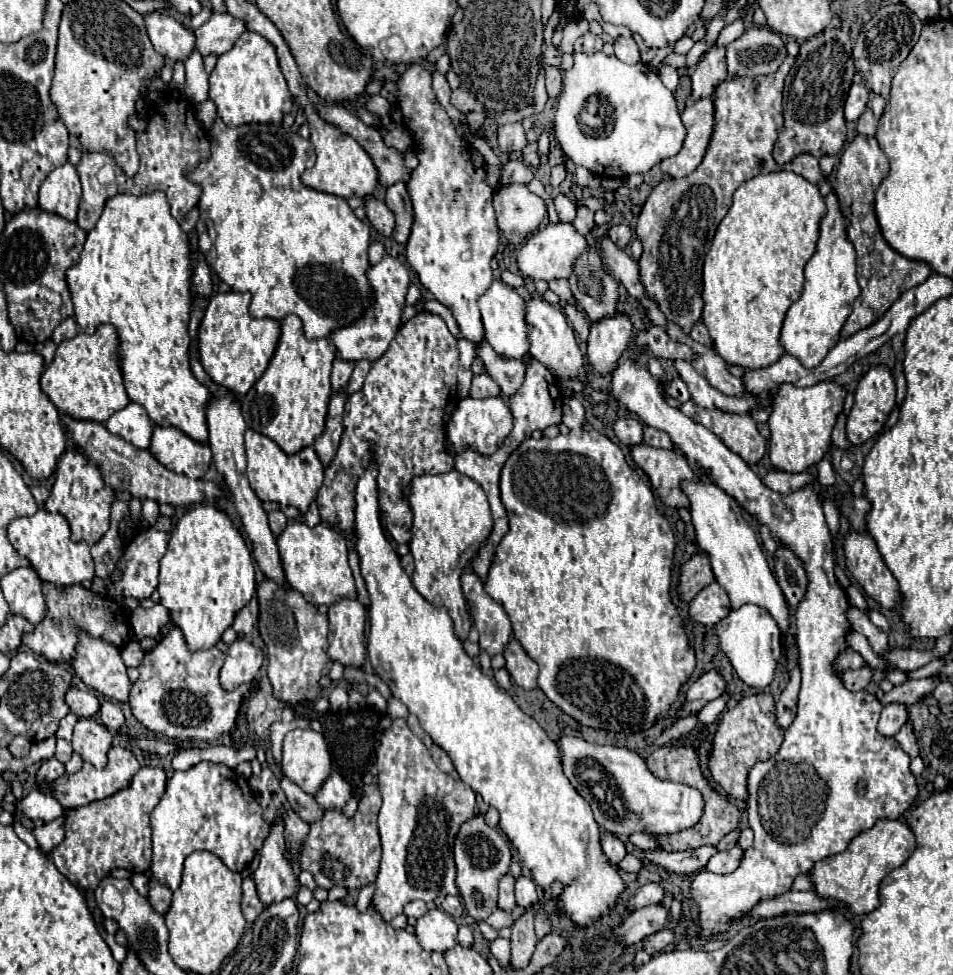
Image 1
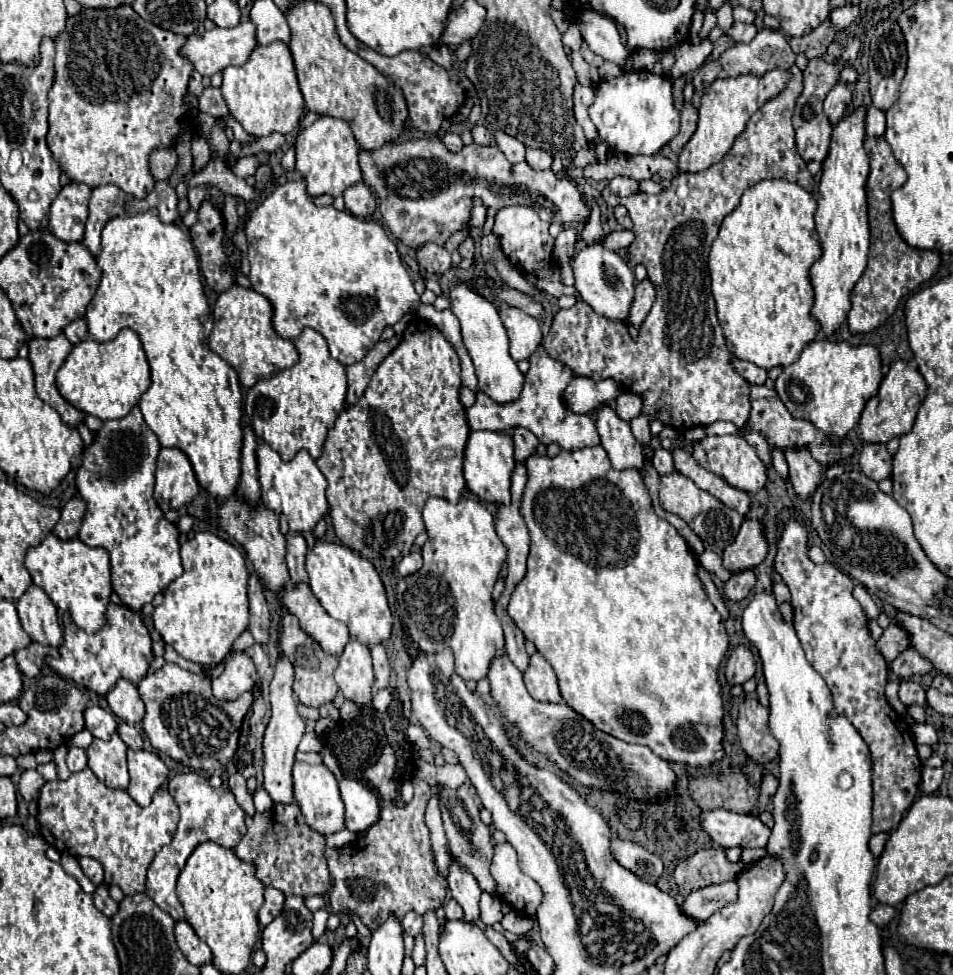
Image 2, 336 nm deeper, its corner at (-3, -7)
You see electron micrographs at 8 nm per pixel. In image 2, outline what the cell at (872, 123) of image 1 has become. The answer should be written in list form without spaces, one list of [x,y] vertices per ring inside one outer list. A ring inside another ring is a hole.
[[[870,105],[868,113],[866,113],[866,135],[868,137],[882,137],[884,129],[886,129],[884,113],[878,107]]]

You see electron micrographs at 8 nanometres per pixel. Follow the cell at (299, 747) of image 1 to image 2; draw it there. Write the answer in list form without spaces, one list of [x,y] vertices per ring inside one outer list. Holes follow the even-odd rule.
[[[300,761],[294,763],[294,799],[306,823],[318,833],[330,835],[344,829],[344,803],[340,799],[336,777],[326,765],[310,765]]]

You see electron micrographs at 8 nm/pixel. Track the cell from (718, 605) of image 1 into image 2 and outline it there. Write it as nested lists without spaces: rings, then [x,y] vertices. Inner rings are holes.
[[[742,571],[738,575],[732,575],[724,583],[724,599],[728,599],[728,601],[744,599],[752,591],[754,583],[756,583],[756,575],[752,571]]]

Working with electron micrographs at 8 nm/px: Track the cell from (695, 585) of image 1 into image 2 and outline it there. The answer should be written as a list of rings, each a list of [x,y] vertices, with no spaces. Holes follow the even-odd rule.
[[[744,519],[740,533],[734,543],[722,553],[722,567],[732,575],[754,569],[764,561],[768,553],[768,543],[762,533],[762,525],[758,519]]]

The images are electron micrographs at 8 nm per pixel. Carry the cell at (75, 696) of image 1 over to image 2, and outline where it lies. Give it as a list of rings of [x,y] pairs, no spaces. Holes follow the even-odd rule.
[[[90,705],[90,707],[84,711],[84,721],[86,721],[86,729],[88,729],[94,737],[104,739],[104,741],[110,739],[112,733],[116,731],[116,727],[118,727],[116,717],[114,717],[110,711],[106,711],[106,709],[98,707],[98,705]]]

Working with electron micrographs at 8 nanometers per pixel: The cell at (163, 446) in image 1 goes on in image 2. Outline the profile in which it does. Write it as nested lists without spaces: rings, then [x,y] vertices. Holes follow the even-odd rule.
[[[160,449],[154,499],[162,511],[188,505],[200,491],[188,457],[180,449]]]

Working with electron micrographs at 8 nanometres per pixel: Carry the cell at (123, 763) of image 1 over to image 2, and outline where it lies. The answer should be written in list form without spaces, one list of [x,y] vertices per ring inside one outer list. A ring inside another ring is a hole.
[[[128,749],[128,771],[130,771],[128,785],[130,797],[140,807],[148,807],[152,795],[166,783],[168,767],[156,753]]]

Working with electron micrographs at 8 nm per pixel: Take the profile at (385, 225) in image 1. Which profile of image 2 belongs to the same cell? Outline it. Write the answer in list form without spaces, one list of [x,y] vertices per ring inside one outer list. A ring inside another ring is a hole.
[[[362,181],[344,191],[344,203],[346,203],[348,211],[356,217],[370,217],[378,207],[374,195]]]

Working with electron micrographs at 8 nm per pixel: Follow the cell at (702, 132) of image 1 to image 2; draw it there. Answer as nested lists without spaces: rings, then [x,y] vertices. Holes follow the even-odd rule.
[[[782,69],[768,71],[764,77],[738,77],[738,79],[716,79],[702,95],[700,111],[698,111],[698,129],[692,135],[692,139],[686,143],[678,157],[678,169],[688,173],[700,173],[718,163],[734,145],[736,137],[746,129],[746,123],[766,99],[774,99],[774,95],[780,95],[786,89],[786,83],[790,81],[790,73]]]

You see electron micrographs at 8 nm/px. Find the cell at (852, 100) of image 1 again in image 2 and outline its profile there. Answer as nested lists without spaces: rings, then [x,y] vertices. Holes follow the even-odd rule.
[[[838,83],[838,85],[828,93],[828,97],[826,97],[826,101],[824,101],[824,113],[828,115],[828,119],[830,119],[832,125],[838,123],[838,121],[846,115],[850,103],[852,103],[852,91],[848,89],[846,83]]]

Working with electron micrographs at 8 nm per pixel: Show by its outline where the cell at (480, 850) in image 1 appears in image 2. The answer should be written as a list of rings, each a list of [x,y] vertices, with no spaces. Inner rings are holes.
[[[462,785],[458,789],[442,789],[440,791],[440,811],[442,811],[442,821],[444,821],[448,845],[452,851],[452,859],[456,863],[462,863],[462,867],[466,867],[474,875],[474,879],[478,881],[478,887],[482,887],[482,891],[496,893],[494,891],[496,883],[494,883],[494,877],[490,875],[490,859],[494,857],[492,833],[480,821],[480,809],[478,809],[476,801],[472,799],[468,787]]]

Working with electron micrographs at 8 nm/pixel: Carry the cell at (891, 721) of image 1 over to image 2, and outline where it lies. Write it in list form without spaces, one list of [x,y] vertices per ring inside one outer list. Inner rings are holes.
[[[900,681],[898,697],[904,703],[904,707],[910,707],[910,705],[924,707],[924,703],[926,703],[926,699],[924,699],[924,687],[920,683],[914,683],[914,681]]]

